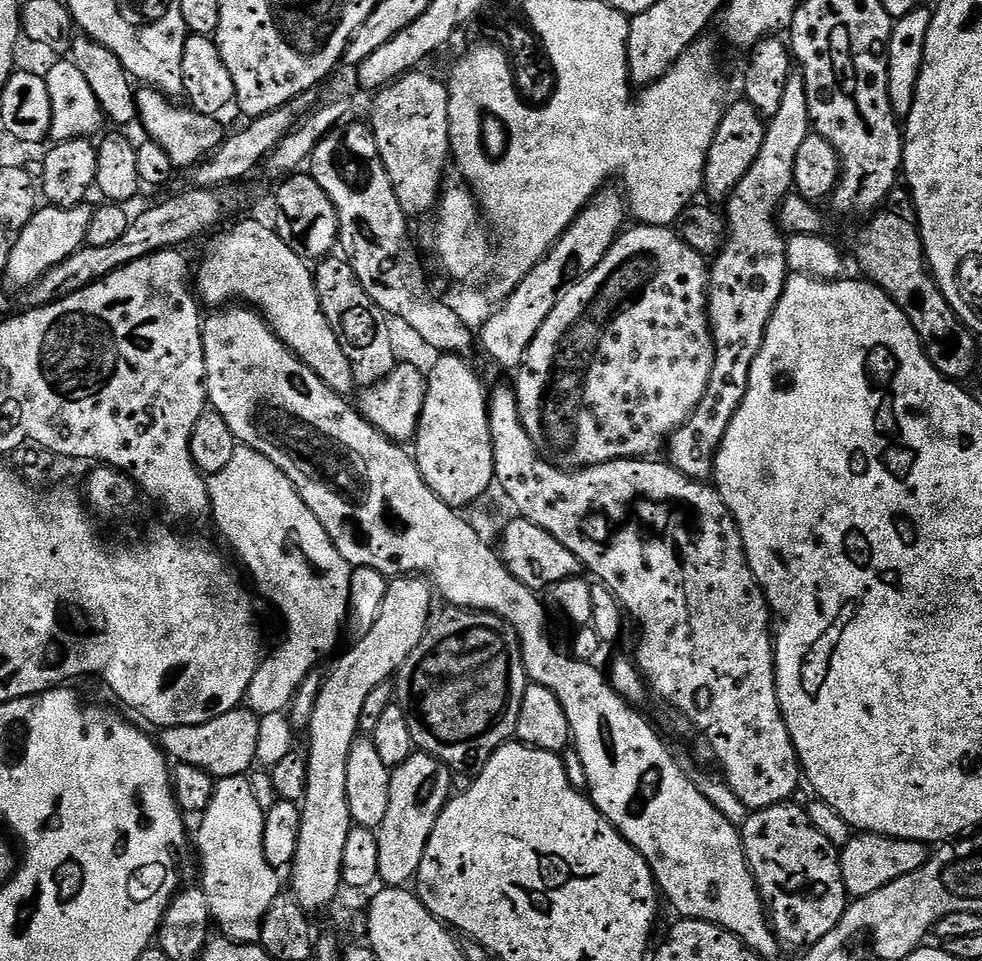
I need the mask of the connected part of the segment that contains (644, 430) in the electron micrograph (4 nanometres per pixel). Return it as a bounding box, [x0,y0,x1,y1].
[515,223,716,470]

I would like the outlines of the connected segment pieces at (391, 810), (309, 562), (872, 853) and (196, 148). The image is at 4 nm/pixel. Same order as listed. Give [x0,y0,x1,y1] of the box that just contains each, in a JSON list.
[[375,750,454,886],[207,446,352,716],[839,832,930,898],[135,86,226,170]]

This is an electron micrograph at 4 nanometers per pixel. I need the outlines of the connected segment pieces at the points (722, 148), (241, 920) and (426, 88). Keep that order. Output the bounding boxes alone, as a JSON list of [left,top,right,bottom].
[[703,98,765,201],[194,776,281,944],[370,71,452,218]]

